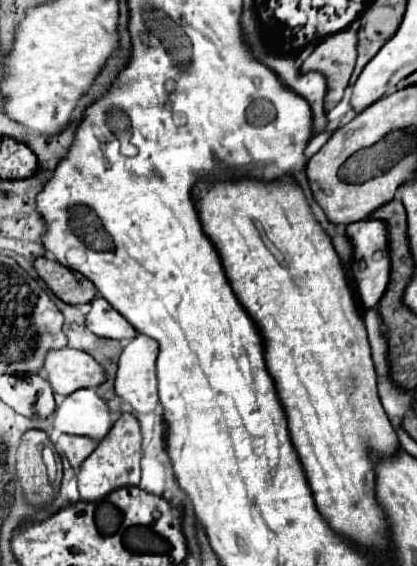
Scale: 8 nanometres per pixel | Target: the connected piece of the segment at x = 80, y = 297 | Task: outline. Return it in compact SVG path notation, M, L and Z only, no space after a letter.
M47 257L35 259L35 269L39 277L49 285L49 289L69 305L91 303L97 295L97 289L89 279L85 279L85 275L71 271L53 259Z

